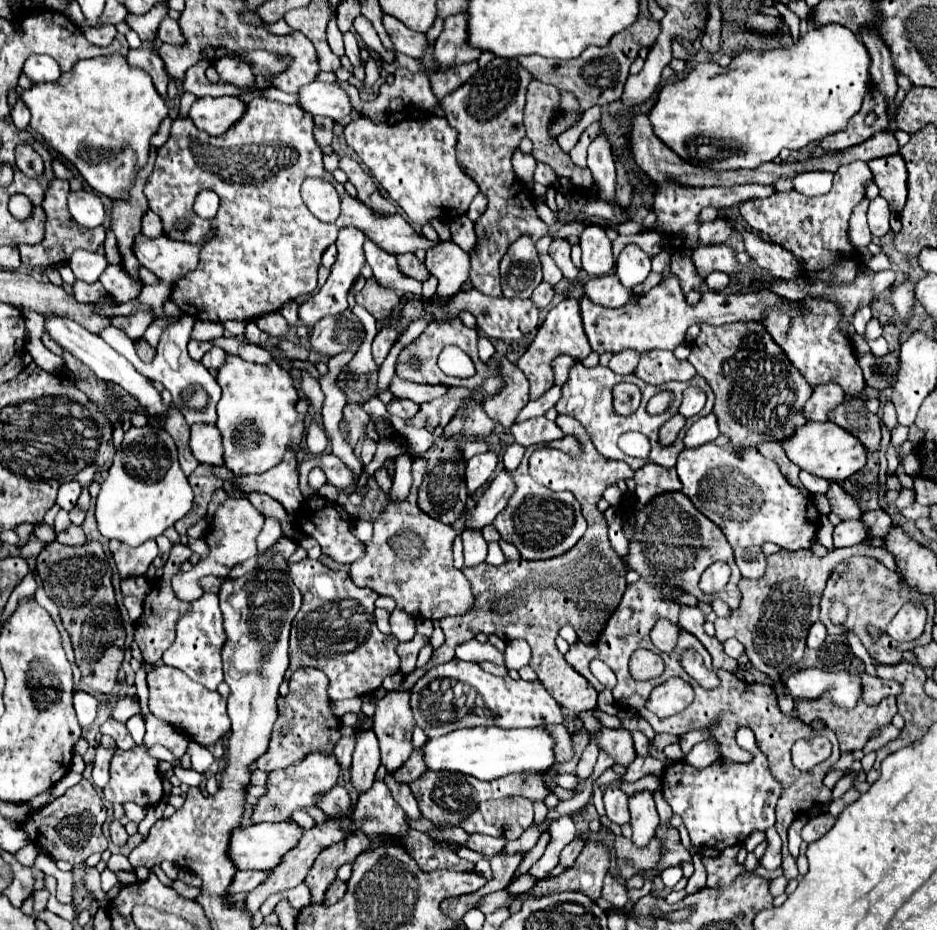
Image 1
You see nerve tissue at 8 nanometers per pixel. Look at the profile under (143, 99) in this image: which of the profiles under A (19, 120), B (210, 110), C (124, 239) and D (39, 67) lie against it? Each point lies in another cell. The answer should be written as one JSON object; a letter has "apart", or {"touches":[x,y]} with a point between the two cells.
{"A":{"touches":[26,107]},"B":"apart","C":{"touches":[135,177]},"D":{"touches":[49,82]}}

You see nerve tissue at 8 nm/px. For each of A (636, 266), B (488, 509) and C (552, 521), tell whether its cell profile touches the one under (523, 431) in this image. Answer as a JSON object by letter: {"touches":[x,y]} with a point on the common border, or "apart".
{"A":"apart","B":"apart","C":{"touches":[544,441]}}

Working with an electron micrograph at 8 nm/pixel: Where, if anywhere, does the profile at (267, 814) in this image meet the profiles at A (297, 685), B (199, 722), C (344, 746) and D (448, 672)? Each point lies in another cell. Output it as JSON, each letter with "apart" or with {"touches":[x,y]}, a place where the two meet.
{"A":{"touches":[302,760]},"B":"apart","C":{"touches":[336,762]},"D":"apart"}

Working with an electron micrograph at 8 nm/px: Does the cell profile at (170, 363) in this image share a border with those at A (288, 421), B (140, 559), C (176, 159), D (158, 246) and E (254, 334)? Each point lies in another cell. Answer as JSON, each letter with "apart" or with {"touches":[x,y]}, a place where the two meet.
{"A":{"touches":[219,398]},"B":"apart","C":{"touches":[189,316]},"D":"apart","E":"apart"}

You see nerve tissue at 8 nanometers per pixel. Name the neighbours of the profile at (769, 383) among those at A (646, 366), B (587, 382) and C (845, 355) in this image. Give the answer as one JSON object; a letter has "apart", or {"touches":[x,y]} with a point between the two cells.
{"A":{"touches":[692,365]},"B":{"touches":[710,389]},"C":{"touches":[785,355]}}

